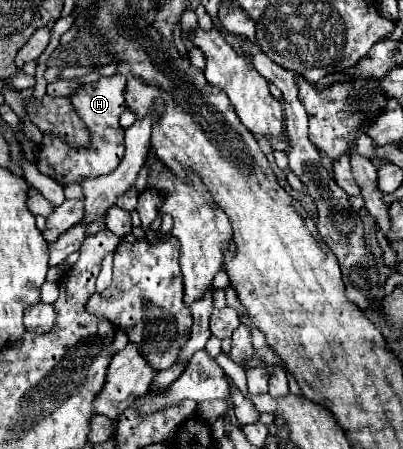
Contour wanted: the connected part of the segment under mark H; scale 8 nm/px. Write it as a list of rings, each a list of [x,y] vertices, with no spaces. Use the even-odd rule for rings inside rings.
[[[108,76],[100,78],[94,84],[78,86],[78,92],[68,96],[74,112],[82,118],[90,132],[90,144],[86,148],[70,146],[58,134],[44,134],[42,144],[36,146],[36,164],[38,170],[50,178],[54,178],[60,186],[68,186],[72,182],[80,184],[82,178],[96,178],[102,174],[112,172],[124,154],[124,130],[118,124],[120,114],[126,110],[124,106],[124,86],[126,78],[122,76]]]

